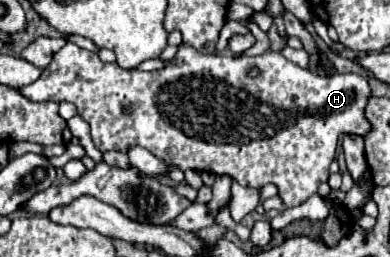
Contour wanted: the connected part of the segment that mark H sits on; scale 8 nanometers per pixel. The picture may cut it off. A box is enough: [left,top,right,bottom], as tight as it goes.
[18,42,372,206]

